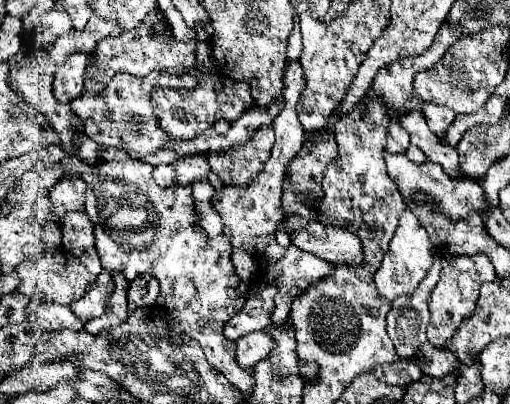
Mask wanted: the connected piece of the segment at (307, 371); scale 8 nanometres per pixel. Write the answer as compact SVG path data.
M304 362L300 364L300 376L306 380L306 382L318 382L320 376L318 376L318 364L314 362Z

